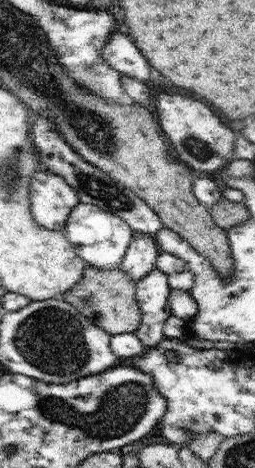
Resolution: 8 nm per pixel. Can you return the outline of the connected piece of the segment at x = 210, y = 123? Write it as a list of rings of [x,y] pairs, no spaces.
[[[168,94],[156,96],[158,122],[162,130],[169,138],[169,142],[176,150],[176,155],[195,170],[205,171],[212,175],[215,170],[222,168],[227,162],[231,162],[235,156],[235,140],[237,134],[224,126],[218,116],[202,102],[192,100],[188,96],[180,98],[168,98]]]

